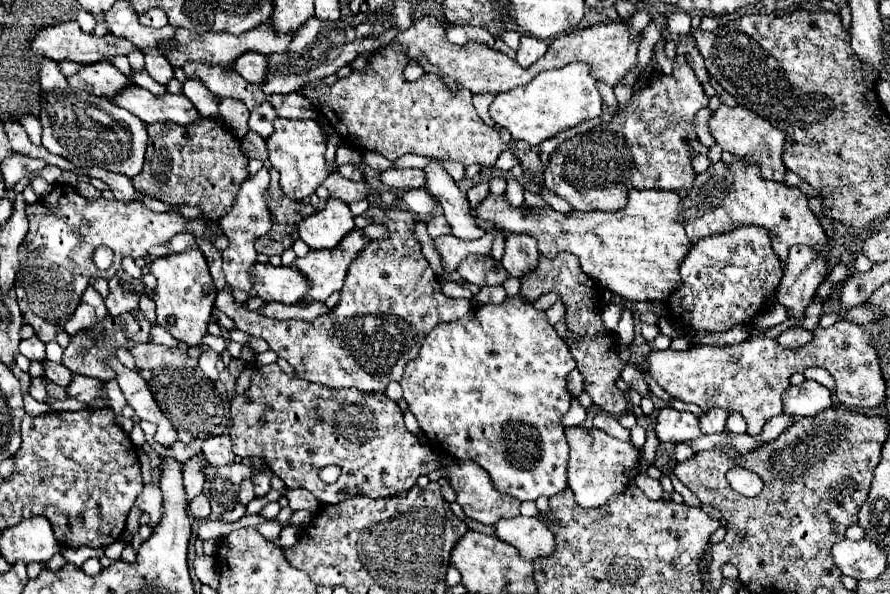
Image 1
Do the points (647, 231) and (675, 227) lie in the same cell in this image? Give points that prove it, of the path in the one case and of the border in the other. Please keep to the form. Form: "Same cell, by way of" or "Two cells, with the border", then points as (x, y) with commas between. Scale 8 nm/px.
Same cell, by way of (661, 230)

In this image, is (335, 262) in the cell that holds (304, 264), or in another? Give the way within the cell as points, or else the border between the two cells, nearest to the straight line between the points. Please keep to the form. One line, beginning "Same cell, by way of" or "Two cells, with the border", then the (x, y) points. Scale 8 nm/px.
Same cell, by way of (320, 263)

